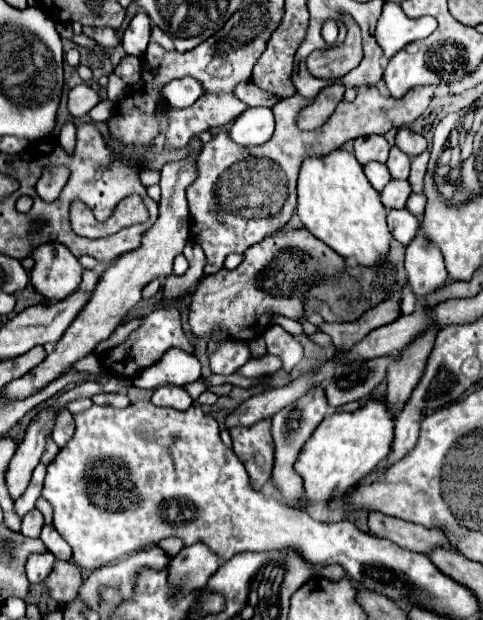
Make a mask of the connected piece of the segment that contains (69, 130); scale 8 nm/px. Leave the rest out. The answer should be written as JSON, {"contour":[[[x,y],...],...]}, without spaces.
{"contour":[[[66,122],[64,126],[62,126],[62,130],[60,130],[60,134],[58,134],[58,142],[68,150],[68,152],[72,152],[74,150],[74,140],[76,138],[76,126],[74,126],[74,122]]]}

